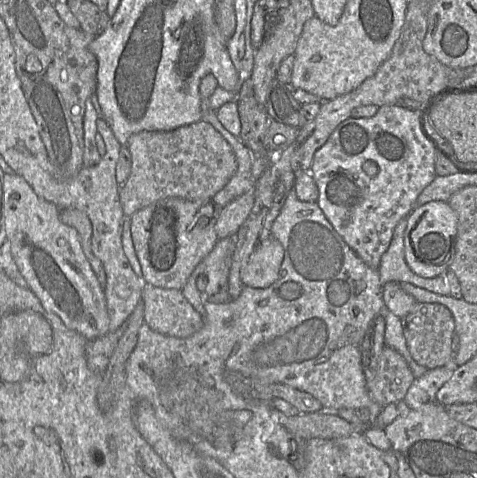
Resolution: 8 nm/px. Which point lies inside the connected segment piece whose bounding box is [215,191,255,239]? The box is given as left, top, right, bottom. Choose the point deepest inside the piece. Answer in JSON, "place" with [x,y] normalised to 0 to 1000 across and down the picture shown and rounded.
{"place":[482,456]}

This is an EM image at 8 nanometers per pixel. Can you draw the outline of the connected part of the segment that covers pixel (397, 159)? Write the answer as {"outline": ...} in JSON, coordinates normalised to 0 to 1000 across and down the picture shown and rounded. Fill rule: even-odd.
{"outline":[[[805,220],[776,247],[732,245],[658,322],[650,351],[667,393],[665,427],[730,515],[778,561],[792,561],[832,467],[870,435],[887,395],[912,372],[912,316],[885,280],[872,228]]]}

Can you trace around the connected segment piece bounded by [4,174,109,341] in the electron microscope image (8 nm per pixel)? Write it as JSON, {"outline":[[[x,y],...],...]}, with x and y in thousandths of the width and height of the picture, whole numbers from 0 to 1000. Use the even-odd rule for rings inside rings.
{"outline":[[[8,364],[10,481],[25,536],[57,590],[57,600],[84,628],[90,642],[117,657],[147,688],[180,711],[197,711],[229,695],[229,661],[218,603],[210,596],[180,540],[161,481],[128,460],[128,439],[82,412],[40,366]]]}

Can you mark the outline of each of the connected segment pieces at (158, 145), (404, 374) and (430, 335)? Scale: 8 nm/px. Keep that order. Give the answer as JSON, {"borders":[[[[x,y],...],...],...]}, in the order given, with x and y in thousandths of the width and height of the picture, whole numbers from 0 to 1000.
{"borders":[[[[426,249],[361,274],[279,280],[266,308],[277,326],[277,349],[266,379],[252,393],[252,427],[268,456],[348,414],[440,418],[497,354],[497,335],[480,299]]],[[[805,724],[792,764],[767,814],[780,839],[805,851],[847,837],[868,787],[847,747],[824,728]]],[[[872,634],[864,649],[841,665],[845,703],[866,755],[895,772],[929,768],[948,757],[948,701],[954,680],[943,651],[918,634]]]]}

